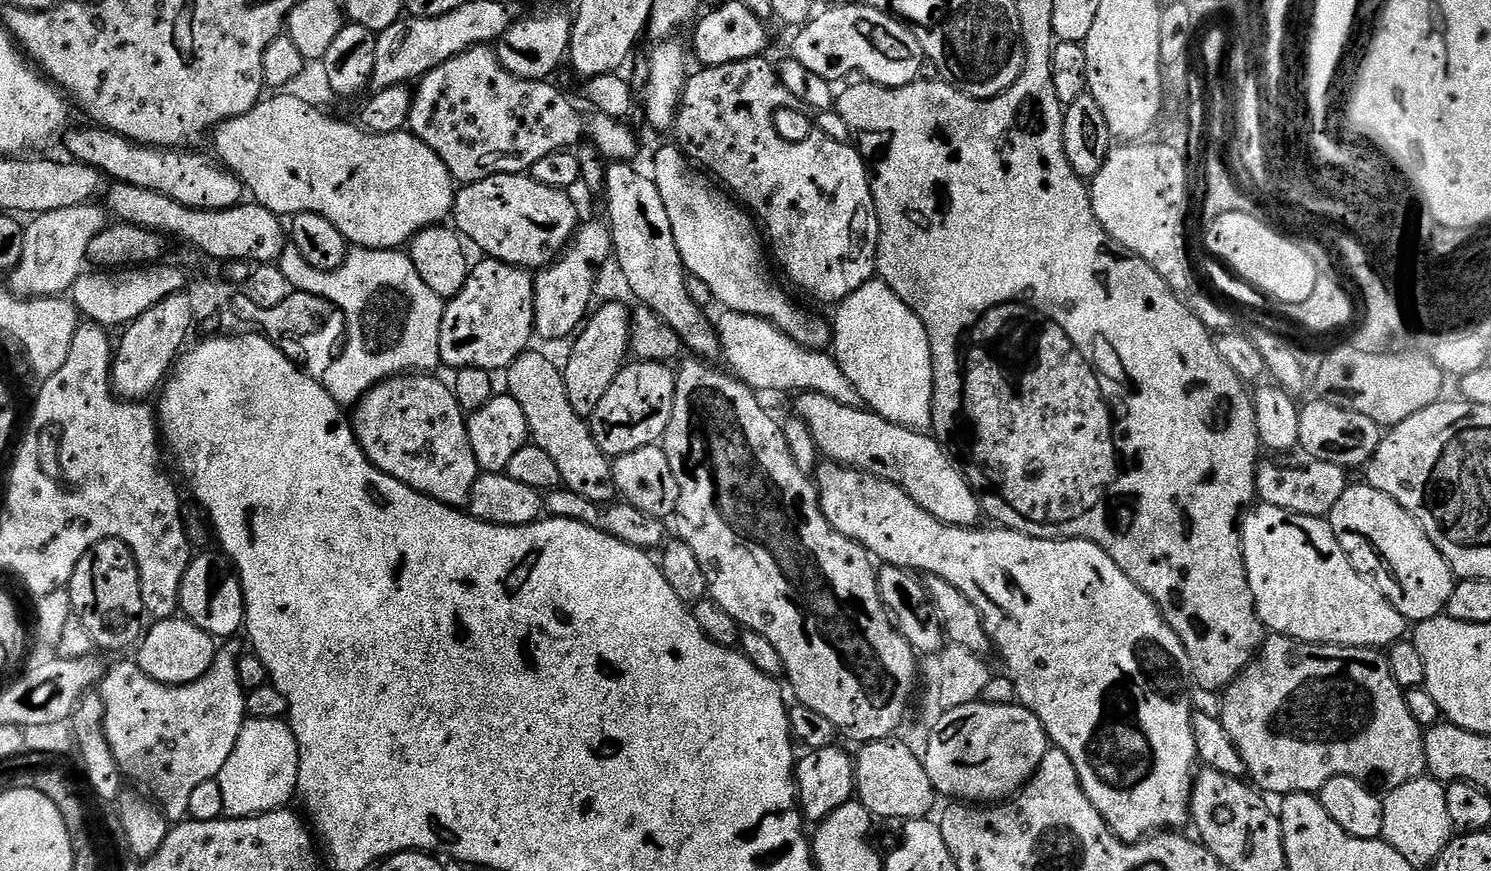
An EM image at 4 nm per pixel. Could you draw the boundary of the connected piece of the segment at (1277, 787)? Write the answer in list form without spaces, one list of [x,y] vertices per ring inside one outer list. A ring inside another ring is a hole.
[[[1269,635],[1256,659],[1237,675],[1233,684],[1224,689],[1222,699],[1224,705],[1221,706],[1220,712],[1218,711],[1218,718],[1223,722],[1226,734],[1230,734],[1238,754],[1242,754],[1247,775],[1249,777],[1252,775],[1251,783],[1261,793],[1277,792],[1277,797],[1280,798],[1289,796],[1292,792],[1316,794],[1322,786],[1326,786],[1326,782],[1330,782],[1330,778],[1335,776],[1349,776],[1355,780],[1368,782],[1376,772],[1375,791],[1387,794],[1398,790],[1398,786],[1406,786],[1406,782],[1425,775],[1424,732],[1418,726],[1418,722],[1414,722],[1410,706],[1406,706],[1405,689],[1400,688],[1398,682],[1394,682],[1394,674],[1388,665],[1387,655],[1381,654],[1375,648],[1343,648],[1340,644],[1302,644],[1288,636]]]

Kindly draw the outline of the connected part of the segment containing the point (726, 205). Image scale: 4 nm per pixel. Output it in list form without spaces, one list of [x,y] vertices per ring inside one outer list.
[[[669,142],[665,148],[657,150],[650,175],[658,186],[658,194],[662,194],[666,214],[670,214],[678,254],[685,269],[710,286],[717,305],[725,304],[722,306],[729,312],[760,316],[803,348],[824,350],[833,343],[833,325],[799,308],[772,281],[772,272],[768,269],[770,256],[757,221],[727,191],[721,190],[703,171],[693,167],[675,143]]]

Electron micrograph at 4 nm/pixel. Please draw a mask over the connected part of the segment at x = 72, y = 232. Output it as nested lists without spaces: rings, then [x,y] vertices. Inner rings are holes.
[[[89,202],[37,215],[26,226],[25,249],[18,266],[10,274],[10,289],[21,299],[63,295],[83,275],[90,242],[105,231],[110,218],[100,205]]]

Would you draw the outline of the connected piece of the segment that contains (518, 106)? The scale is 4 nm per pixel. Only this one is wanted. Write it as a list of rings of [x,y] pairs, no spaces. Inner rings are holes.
[[[478,44],[421,76],[414,88],[407,127],[450,170],[457,185],[498,174],[524,174],[546,154],[563,152],[587,136],[608,162],[635,161],[640,144],[630,123],[594,115],[584,135],[584,116],[548,80],[518,78],[502,66],[495,47]]]

